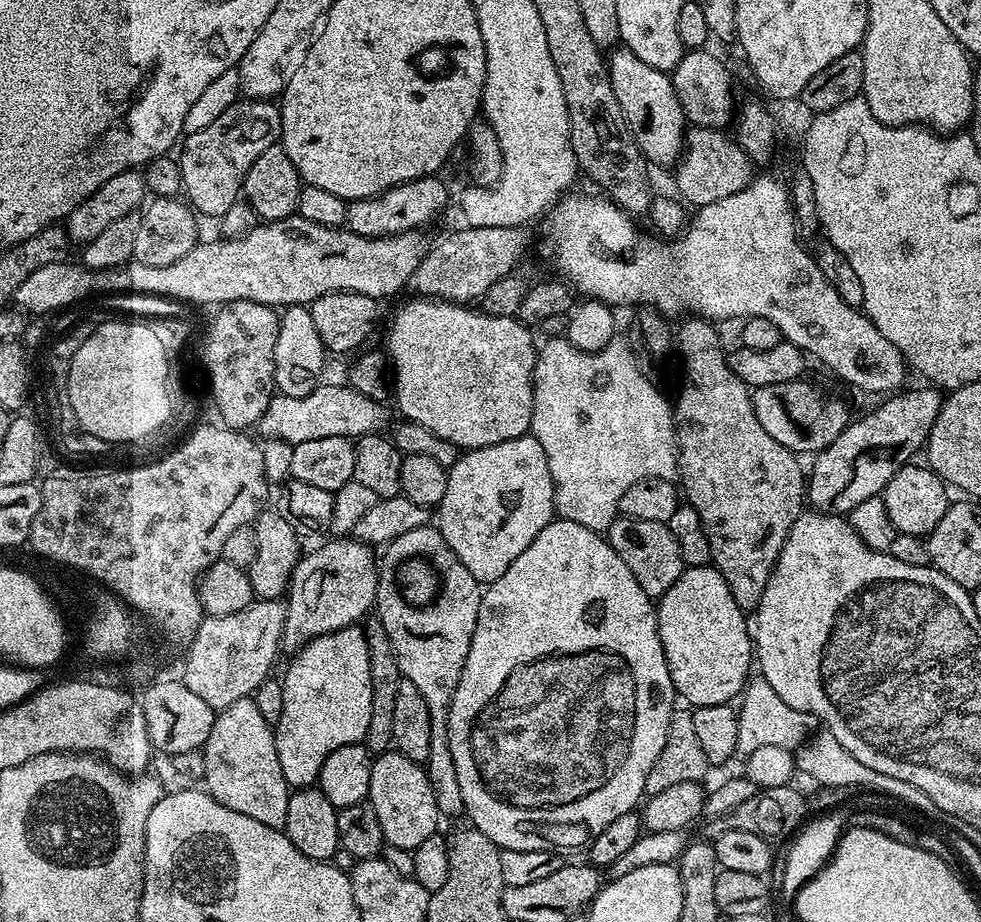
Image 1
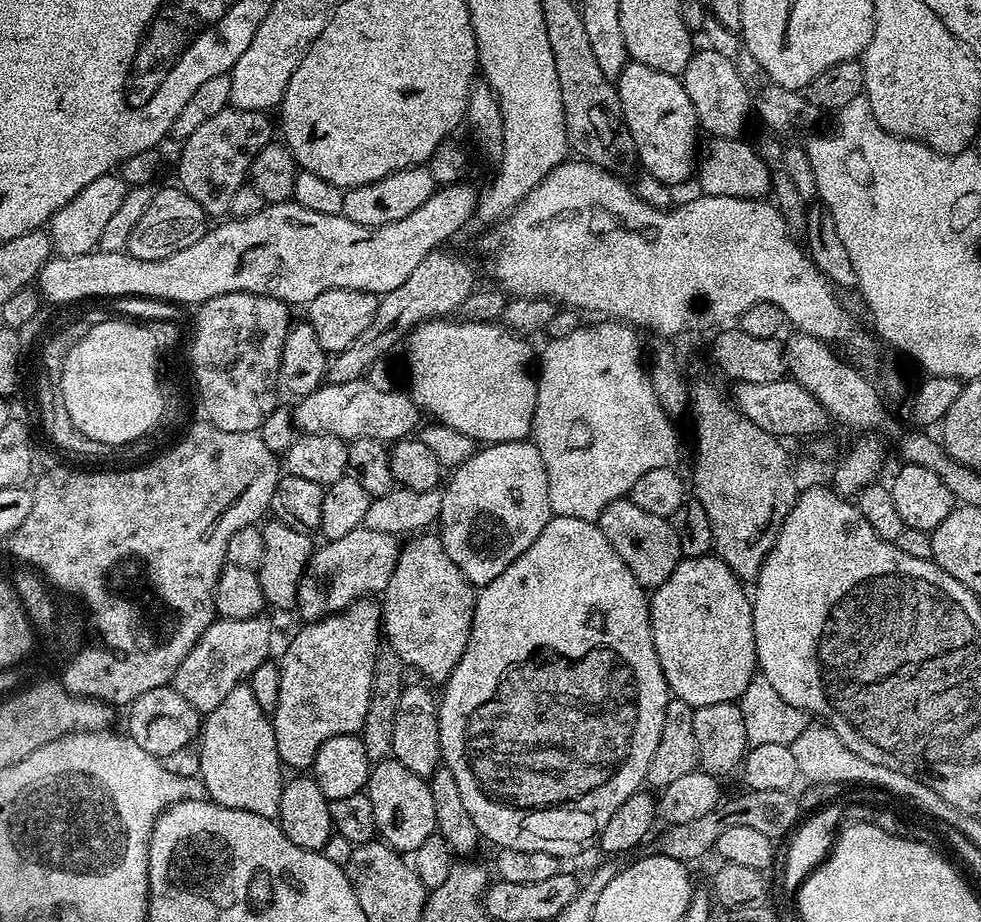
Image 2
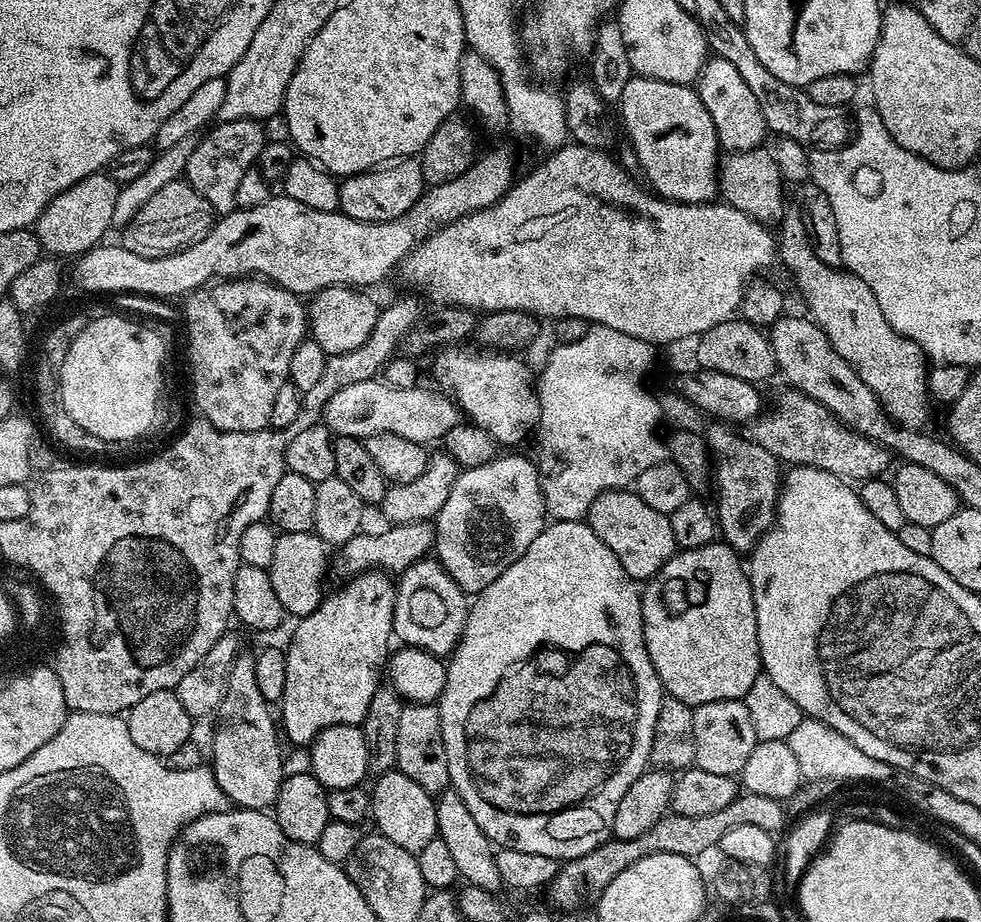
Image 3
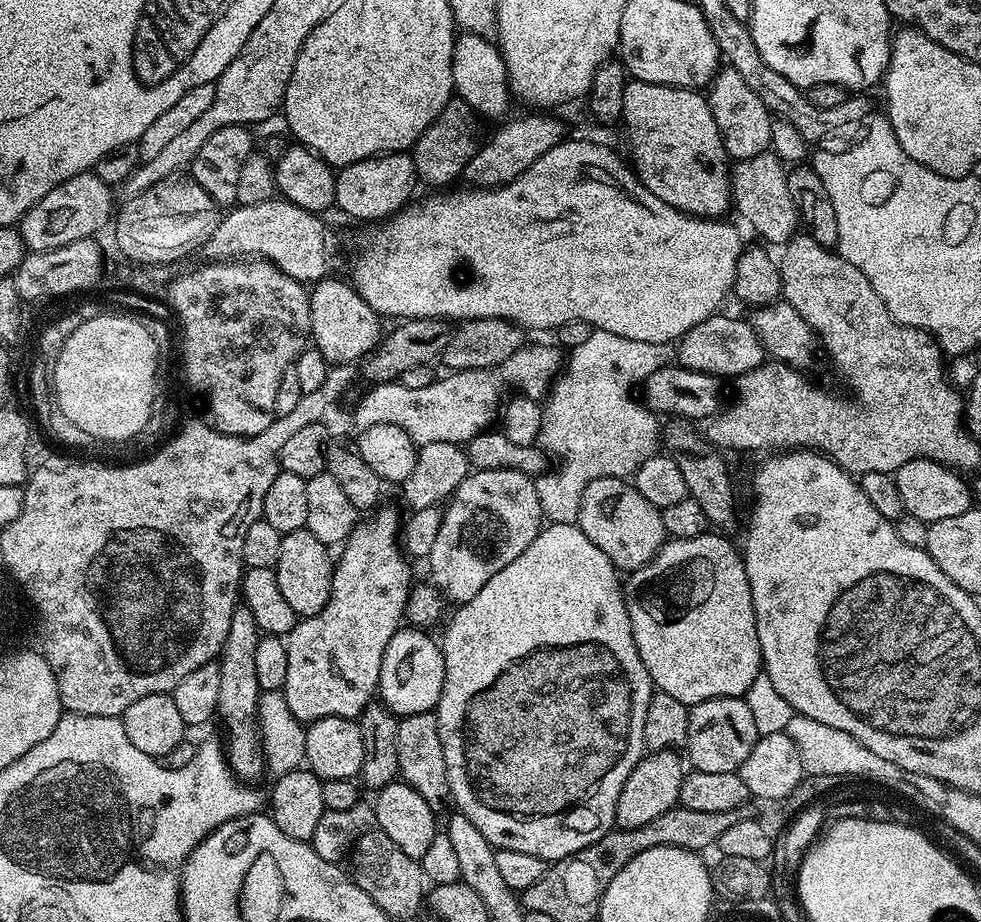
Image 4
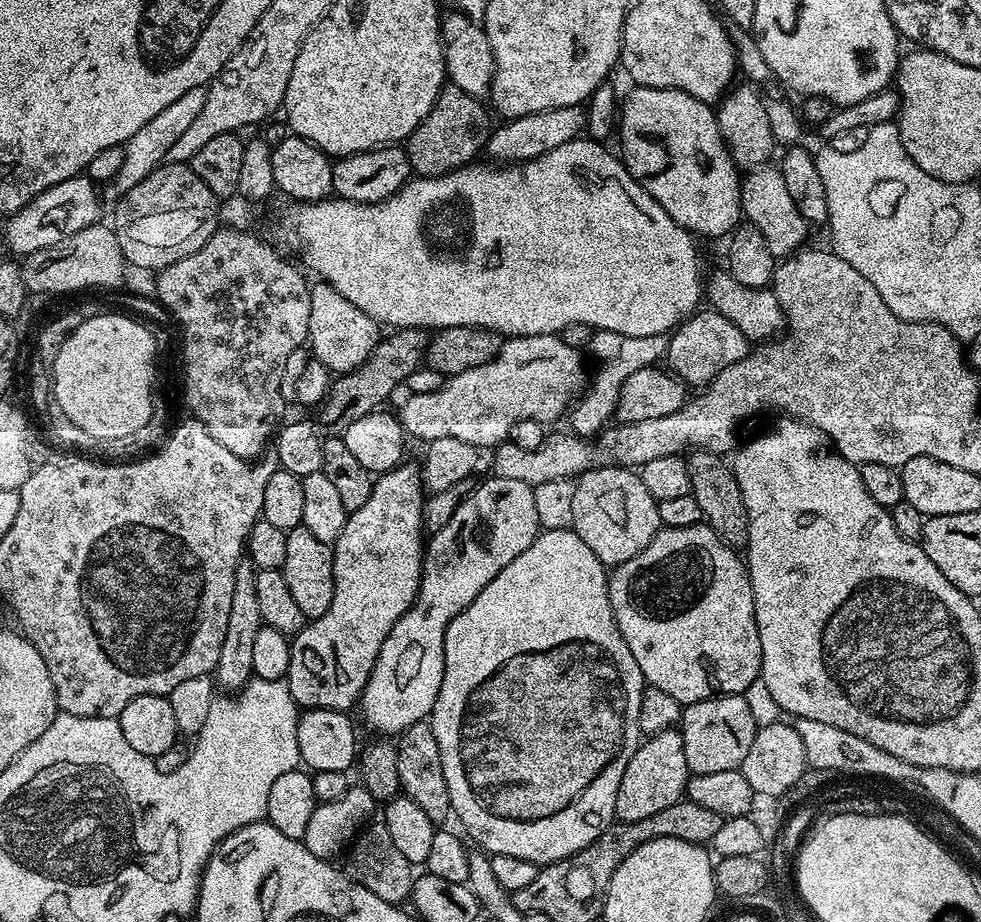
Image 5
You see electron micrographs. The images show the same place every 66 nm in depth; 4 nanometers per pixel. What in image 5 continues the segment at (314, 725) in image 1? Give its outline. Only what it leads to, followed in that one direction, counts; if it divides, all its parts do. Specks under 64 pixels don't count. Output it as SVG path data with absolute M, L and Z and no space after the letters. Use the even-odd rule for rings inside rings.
M401 463L400 467L390 472L379 473L375 477L370 490L370 498L366 498L366 503L358 506L358 510L349 512L346 526L342 526L342 534L338 534L332 549L332 557L334 558L334 602L330 602L330 610L326 610L326 614L322 614L322 618L307 621L301 632L291 641L292 653L290 654L290 666L288 667L286 683L294 702L301 709L321 708L322 710L338 710L339 712L348 712L355 709L362 690L374 670L374 662L382 650L382 642L386 642L390 630L394 630L394 622L398 622L398 618L402 618L402 614L410 611L412 605L416 603L416 595L420 593L420 569L424 566L424 553L426 551L426 533L424 531L426 489L421 469L417 465L415 468L414 465L408 463Z

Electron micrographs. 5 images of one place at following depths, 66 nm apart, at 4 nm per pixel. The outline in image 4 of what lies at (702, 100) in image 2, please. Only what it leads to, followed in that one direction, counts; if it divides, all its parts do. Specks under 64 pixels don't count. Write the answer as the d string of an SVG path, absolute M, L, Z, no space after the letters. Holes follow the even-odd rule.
M724 66L717 71L706 92L710 106L710 114L714 114L714 122L718 122L718 134L722 134L722 142L729 157L733 161L754 158L758 154L771 149L771 124L774 119L767 106L746 86L746 81L738 75L738 70Z

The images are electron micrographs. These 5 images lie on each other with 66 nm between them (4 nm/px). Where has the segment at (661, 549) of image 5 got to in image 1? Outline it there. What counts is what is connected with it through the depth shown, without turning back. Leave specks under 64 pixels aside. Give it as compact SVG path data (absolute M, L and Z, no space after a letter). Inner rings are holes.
M707 564L697 568L685 567L678 582L674 582L674 586L666 590L666 594L659 596L656 604L658 634L677 697L685 705L693 709L718 706L735 701L743 693L754 668L754 640L750 635L749 621L747 624L744 616L746 616L745 609L740 608L738 602L734 602L734 594L726 578L722 578L722 574L715 566Z

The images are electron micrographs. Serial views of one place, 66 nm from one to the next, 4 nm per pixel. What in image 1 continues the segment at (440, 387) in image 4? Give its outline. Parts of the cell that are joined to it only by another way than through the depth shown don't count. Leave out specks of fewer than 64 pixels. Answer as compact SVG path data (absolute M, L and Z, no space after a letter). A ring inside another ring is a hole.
M321 382L313 392L302 398L273 395L270 406L262 414L258 431L264 435L264 438L284 440L291 445L310 442L314 438L371 436L383 433L389 427L388 412L384 407L381 401L366 398L366 394L354 390L347 383Z

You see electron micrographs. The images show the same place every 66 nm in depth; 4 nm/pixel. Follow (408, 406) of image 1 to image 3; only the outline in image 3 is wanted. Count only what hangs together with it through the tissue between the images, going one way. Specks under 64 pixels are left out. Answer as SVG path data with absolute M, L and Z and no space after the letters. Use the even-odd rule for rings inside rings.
M444 346L435 353L436 380L445 393L450 394L457 408L471 423L482 426L485 431L496 439L497 445L520 444L531 437L536 431L536 424L540 420L540 403L536 397L534 387L534 372L520 361L519 355L511 352L497 352L495 350L476 350L467 352L464 346Z

